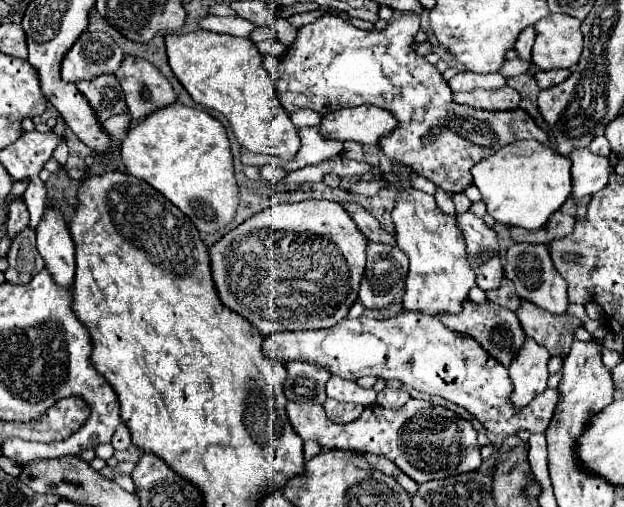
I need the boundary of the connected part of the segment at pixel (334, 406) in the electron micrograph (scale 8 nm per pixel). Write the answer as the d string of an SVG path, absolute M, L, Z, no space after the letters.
M327 399L323 403L325 407L325 413L327 417L333 421L333 423L347 423L347 421L353 421L357 419L361 413L363 413L363 405L357 405L357 403L341 403L341 401L335 401L335 399Z

